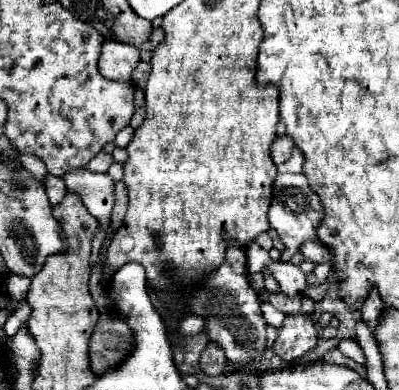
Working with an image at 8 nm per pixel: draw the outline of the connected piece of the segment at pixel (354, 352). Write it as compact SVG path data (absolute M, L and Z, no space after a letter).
M343 340L341 344L339 344L339 350L347 356L347 358L351 358L357 366L361 366L361 368L367 368L367 360L365 360L365 354L363 354L363 350L361 350L361 346L355 342L355 340Z

